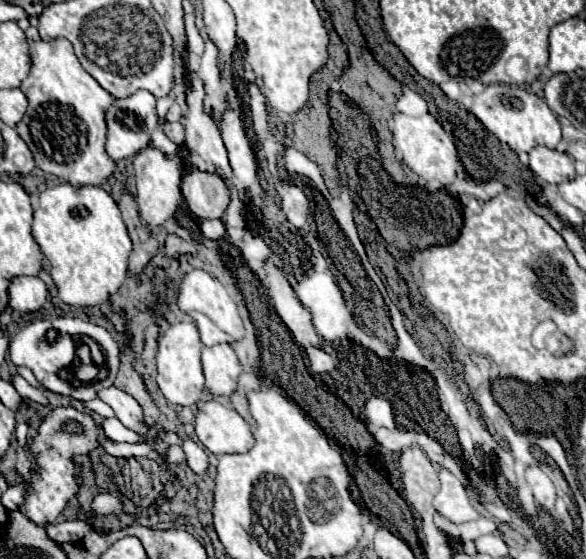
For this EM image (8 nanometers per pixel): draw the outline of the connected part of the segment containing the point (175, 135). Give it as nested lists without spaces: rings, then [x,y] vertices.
[[[165,122],[165,130],[167,130],[167,134],[173,142],[183,144],[183,126],[181,126],[181,122]]]

